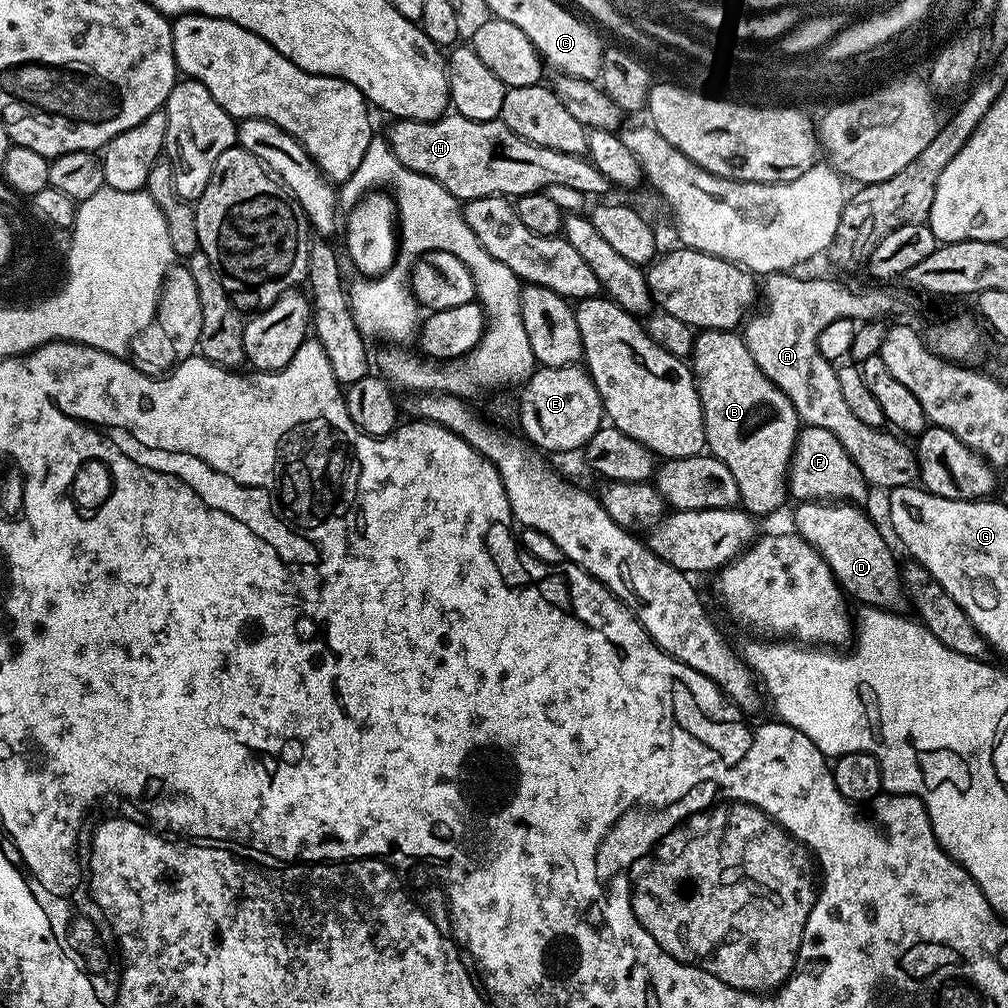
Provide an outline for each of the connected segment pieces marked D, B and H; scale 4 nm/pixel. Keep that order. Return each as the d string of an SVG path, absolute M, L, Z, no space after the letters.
M809 500L795 505L796 513L792 516L791 527L795 535L810 542L822 554L822 558L830 566L837 582L849 597L857 596L861 605L869 608L887 608L889 610L899 609L900 603L905 603L906 593L902 587L902 568L896 565L896 556L888 545L886 537L880 533L880 528L867 516L863 507L849 504L847 502L825 502L823 500Z
M701 331L692 341L690 367L704 407L704 443L734 474L743 510L756 518L778 511L790 496L788 467L802 427L794 402L766 378L739 331Z
M445 114L438 120L396 118L391 123L386 139L398 162L418 174L434 178L461 202L487 196L519 198L550 186L570 186L585 198L600 198L610 188L607 177L596 169L587 155L575 156L531 144L498 118L478 122L465 116Z

